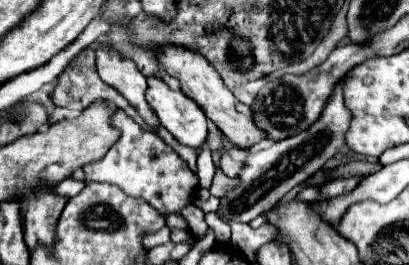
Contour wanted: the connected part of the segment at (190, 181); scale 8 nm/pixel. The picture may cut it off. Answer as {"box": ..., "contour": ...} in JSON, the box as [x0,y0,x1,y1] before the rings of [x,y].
{"box":[84,109,198,215],"contour":[[[116,109],[112,123],[122,131],[122,137],[110,147],[110,151],[102,159],[88,163],[84,167],[86,181],[118,185],[124,191],[128,191],[130,197],[144,199],[162,215],[180,213],[182,207],[186,207],[190,199],[196,195],[196,185],[198,185],[198,177],[190,171],[188,163],[156,133],[140,131],[136,121],[128,117],[124,111]]]}

